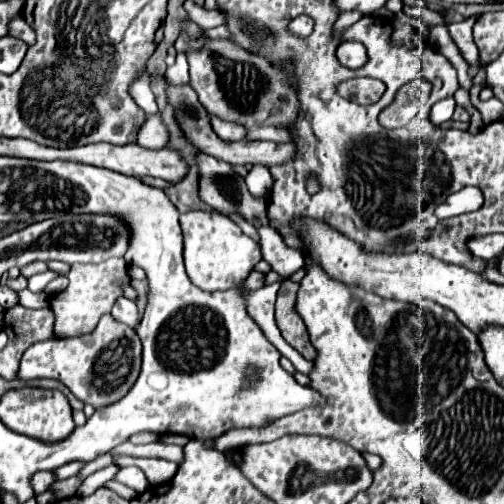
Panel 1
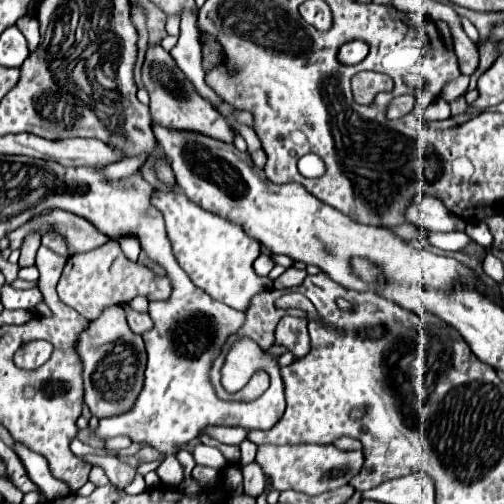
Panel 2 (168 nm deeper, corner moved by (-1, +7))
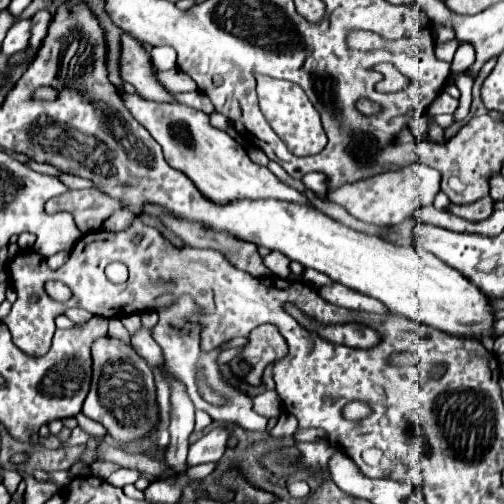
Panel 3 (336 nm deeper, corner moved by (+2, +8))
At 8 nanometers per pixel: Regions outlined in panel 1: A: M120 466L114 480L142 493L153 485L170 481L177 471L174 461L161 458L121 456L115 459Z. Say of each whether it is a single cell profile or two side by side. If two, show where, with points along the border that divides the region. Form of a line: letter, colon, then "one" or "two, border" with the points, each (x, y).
A: two, border (120, 467), (135, 465), (152, 485)

